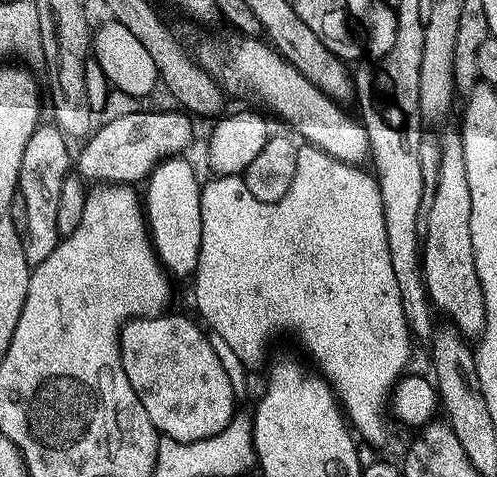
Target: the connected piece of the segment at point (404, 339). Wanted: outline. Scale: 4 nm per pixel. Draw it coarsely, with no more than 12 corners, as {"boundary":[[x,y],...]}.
{"boundary":[[301,145],[289,191],[200,187],[199,321],[297,334],[370,445],[414,342],[380,185]]}

